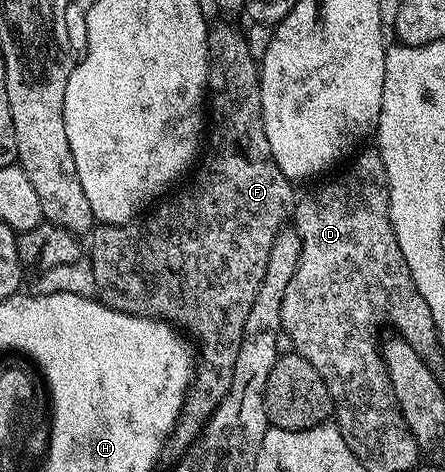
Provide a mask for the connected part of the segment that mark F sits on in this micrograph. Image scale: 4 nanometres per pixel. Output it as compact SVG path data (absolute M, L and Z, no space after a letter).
M215 21L206 31L206 43L208 44L208 56L210 57L208 118L209 121L211 118L214 123L211 126L209 123L208 145L201 155L200 165L197 167L197 170L199 169L198 175L195 176L194 182L188 183L179 194L171 193L169 197L159 201L153 209L135 218L133 222L125 222L119 226L99 225L92 234L94 243L88 246L88 261L92 264L92 276L96 276L97 301L125 314L138 314L141 318L157 316L181 328L200 347L200 365L197 367L190 393L186 395L186 405L183 406L182 415L179 416L177 424L174 425L170 437L166 439L164 447L165 453L167 455L174 454L173 456L185 454L187 449L197 442L198 435L206 427L207 420L214 415L215 408L222 403L222 398L232 384L236 356L240 352L240 340L244 336L244 320L248 320L248 312L252 312L252 300L256 300L256 292L260 292L260 284L264 280L264 272L268 268L268 256L272 252L272 244L279 232L291 221L296 205L296 193L294 194L293 188L290 187L293 186L291 179L286 178L284 172L280 172L280 164L276 164L276 160L272 156L272 148L268 144L268 136L262 119L262 80L259 63L248 52L245 33L241 29L237 30L232 23L222 21Z

